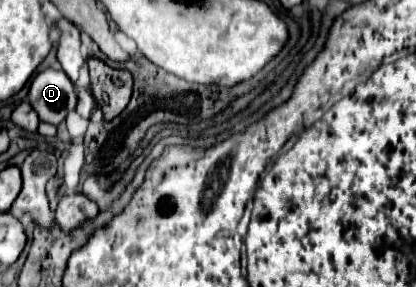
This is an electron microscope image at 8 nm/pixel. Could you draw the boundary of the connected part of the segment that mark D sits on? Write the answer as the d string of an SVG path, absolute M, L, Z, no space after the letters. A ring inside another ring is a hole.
M47 68L35 76L29 88L29 104L41 122L59 126L77 106L77 92L63 70Z

